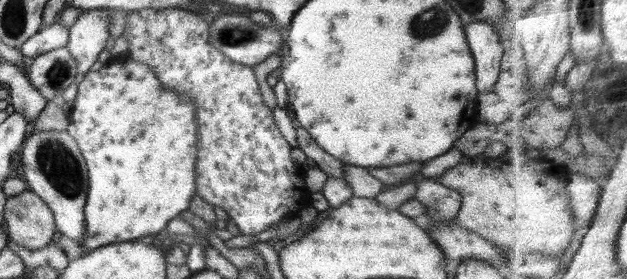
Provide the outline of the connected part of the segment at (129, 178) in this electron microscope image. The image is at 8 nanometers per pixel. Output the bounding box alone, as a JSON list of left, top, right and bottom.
[66,54,197,252]

